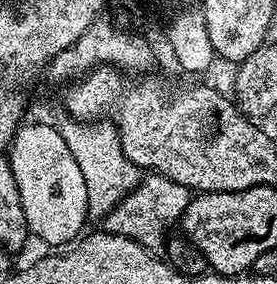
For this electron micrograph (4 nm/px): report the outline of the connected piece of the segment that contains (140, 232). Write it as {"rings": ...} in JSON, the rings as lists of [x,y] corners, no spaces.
{"rings":[[[147,174],[141,178],[139,185],[104,217],[103,230],[125,236],[127,239],[143,245],[150,252],[159,252],[158,249],[165,248],[168,239],[165,228],[172,223],[177,224],[181,220],[191,198],[192,192],[188,187],[166,178],[165,175]]]}

